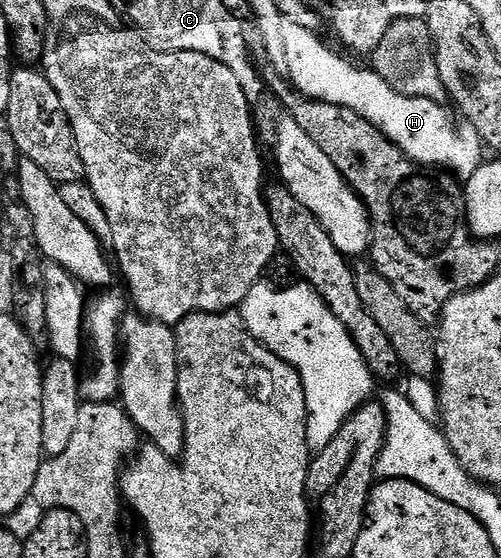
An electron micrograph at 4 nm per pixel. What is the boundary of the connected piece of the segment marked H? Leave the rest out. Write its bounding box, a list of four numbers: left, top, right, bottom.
[283,20,483,180]

